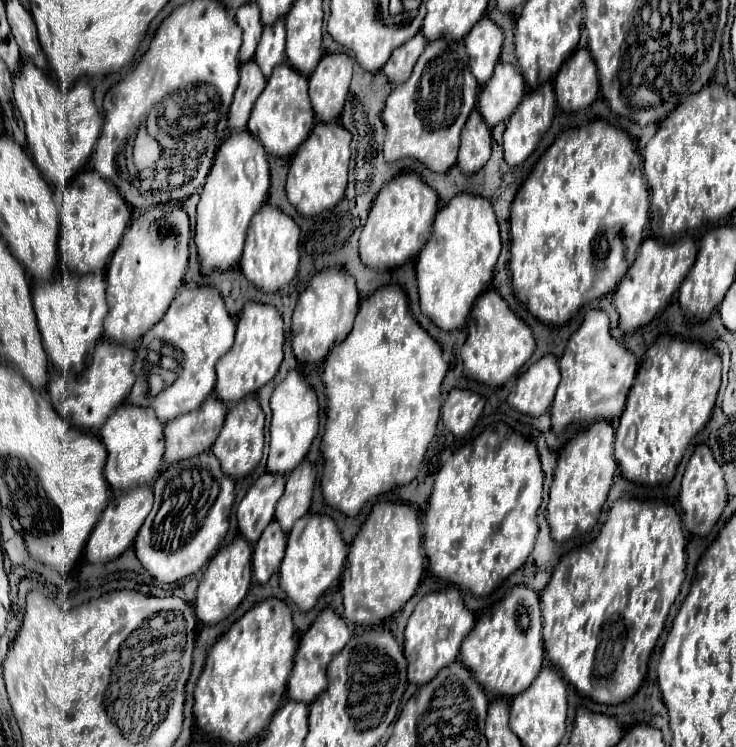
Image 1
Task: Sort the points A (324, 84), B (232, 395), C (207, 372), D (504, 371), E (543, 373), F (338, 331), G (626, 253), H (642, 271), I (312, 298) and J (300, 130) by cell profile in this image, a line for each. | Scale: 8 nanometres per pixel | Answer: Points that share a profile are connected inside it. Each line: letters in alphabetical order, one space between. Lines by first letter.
A
B
C
D
E
F I
G
H
J

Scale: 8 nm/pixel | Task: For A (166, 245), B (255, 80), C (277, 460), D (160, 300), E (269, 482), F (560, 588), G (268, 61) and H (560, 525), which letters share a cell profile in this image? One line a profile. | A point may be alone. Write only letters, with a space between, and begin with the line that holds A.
A D
B
C
E
F
G
H

